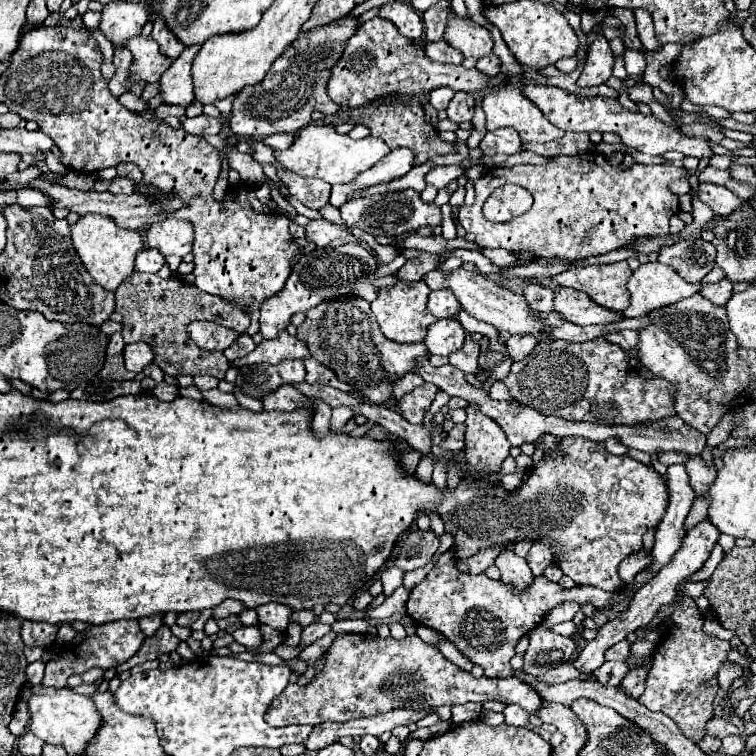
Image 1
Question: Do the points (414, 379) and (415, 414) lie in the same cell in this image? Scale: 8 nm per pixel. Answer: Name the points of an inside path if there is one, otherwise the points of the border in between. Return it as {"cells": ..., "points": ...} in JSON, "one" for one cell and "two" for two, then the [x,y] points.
{"cells":"two","points":[[394,401],[400,401],[402,396],[405,396],[406,394],[413,392],[418,386],[421,386],[425,383]]}

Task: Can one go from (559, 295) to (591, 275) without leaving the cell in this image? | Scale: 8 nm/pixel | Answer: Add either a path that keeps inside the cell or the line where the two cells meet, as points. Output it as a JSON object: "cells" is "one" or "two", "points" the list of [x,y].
{"cells":"two","points":[[558,287],[566,287],[578,292],[584,292],[594,304],[597,304],[597,307],[607,308],[612,312],[623,314]]}

